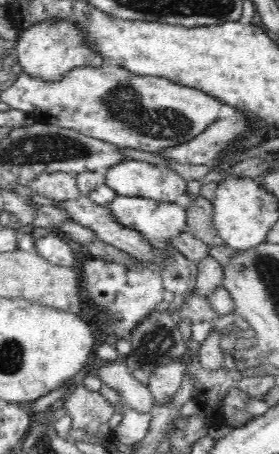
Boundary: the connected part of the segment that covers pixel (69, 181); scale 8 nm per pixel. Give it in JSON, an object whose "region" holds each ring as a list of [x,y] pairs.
{"region":[[[44,172],[37,175],[30,183],[32,192],[55,200],[56,202],[64,202],[70,200],[78,200],[81,192],[77,187],[77,178],[73,174],[67,172]]]}

